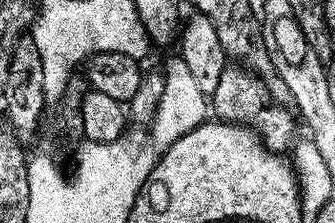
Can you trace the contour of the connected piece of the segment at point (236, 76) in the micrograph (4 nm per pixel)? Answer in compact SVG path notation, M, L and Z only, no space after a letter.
M237 63L227 64L220 75L220 83L216 83L216 91L212 95L213 116L230 125L244 125L253 129L270 152L282 155L291 148L296 139L294 134L296 117L284 106L277 105L274 101L266 102L266 93L268 94L267 82L258 74L251 73L249 69Z

